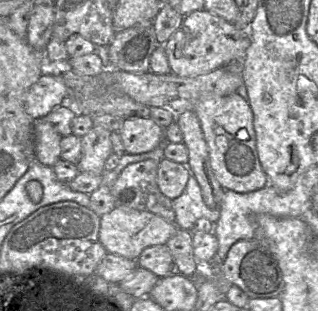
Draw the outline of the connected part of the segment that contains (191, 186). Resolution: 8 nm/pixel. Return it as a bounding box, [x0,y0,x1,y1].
[172,174,220,231]

